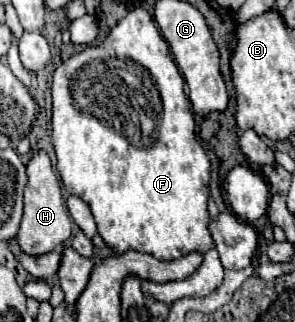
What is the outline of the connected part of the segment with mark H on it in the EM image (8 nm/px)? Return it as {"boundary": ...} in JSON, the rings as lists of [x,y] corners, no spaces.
{"boundary":[[[40,150],[32,156],[32,160],[26,166],[26,174],[28,174],[28,184],[24,190],[24,216],[22,216],[16,240],[24,254],[42,256],[42,254],[52,252],[58,244],[64,244],[70,238],[72,218],[64,204],[60,182],[56,178],[56,172],[46,152]]]}

